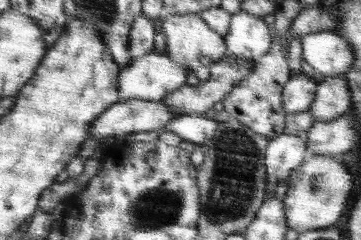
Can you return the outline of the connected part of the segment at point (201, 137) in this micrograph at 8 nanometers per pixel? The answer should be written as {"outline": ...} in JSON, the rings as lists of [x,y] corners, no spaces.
{"outline":[[[184,114],[174,117],[168,125],[164,125],[161,131],[172,131],[177,133],[183,140],[194,144],[207,144],[214,131],[218,129],[219,123],[206,114]]]}

